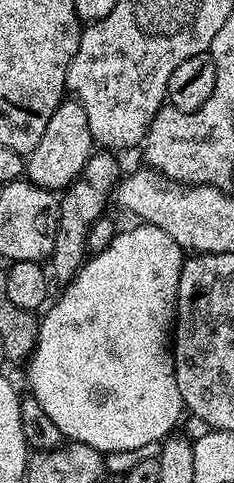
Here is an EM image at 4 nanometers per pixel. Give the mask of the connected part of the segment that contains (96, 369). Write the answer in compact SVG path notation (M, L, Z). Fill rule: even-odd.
M147 225L135 226L130 228L129 231L117 230L116 235L110 241L110 245L106 249L102 249L102 253L92 255L84 266L76 272L73 279L69 279L63 284L64 292L57 297L56 304L54 304L54 299L51 306L43 312L43 315L45 314L44 319L42 315L39 320L36 347L26 360L28 387L32 390L29 391L31 398L38 401L38 405L42 407L46 417L50 417L50 421L54 421L54 425L58 425L58 429L64 435L65 440L85 443L94 449L98 449L101 453L109 453L108 451L140 451L143 447L150 446L151 443L153 445L159 444L175 432L172 431L175 427L177 430L178 424L186 411L182 401L182 393L178 393L178 381L176 380L176 370L172 364L172 348L170 346L176 318L178 277L186 255L178 245L178 241L171 239L167 233L162 233L162 229Z

